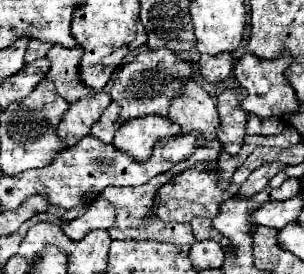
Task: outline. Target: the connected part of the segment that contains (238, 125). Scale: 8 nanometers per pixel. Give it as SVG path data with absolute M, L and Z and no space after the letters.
M220 97L218 113L220 113L220 131L216 137L222 143L222 151L236 155L246 135L248 113L240 109L240 101L234 101L234 97L232 99Z

